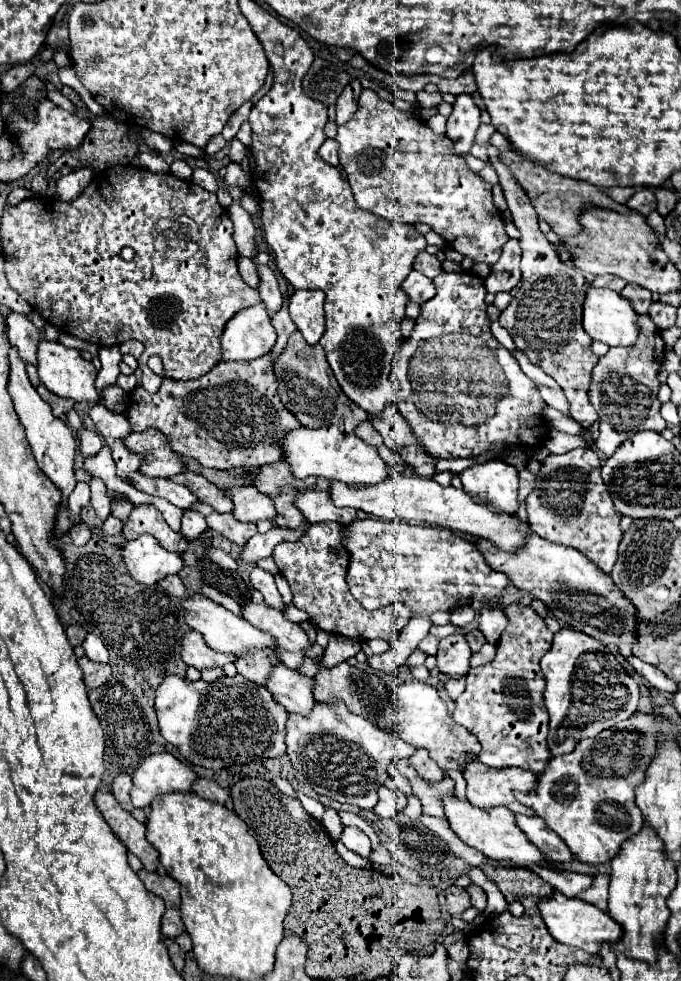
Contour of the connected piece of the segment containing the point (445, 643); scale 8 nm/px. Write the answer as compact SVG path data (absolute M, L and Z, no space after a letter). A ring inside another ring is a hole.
M452 634L440 640L438 644L438 668L440 672L458 678L470 670L470 656L472 650L468 648L468 642L462 634Z

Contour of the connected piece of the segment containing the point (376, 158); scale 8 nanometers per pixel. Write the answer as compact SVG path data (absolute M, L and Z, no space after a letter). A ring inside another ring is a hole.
M362 90L356 116L348 124L340 126L336 136L340 144L340 164L348 174L356 204L390 222L426 222L448 242L448 246L454 246L456 252L470 256L474 262L496 264L508 234L504 230L502 214L492 204L492 186L474 174L462 156L450 152L452 140L448 140L448 136L434 134L426 122L412 116L412 112L398 110L374 90Z

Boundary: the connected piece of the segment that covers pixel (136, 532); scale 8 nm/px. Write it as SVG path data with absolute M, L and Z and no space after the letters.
M146 504L134 506L122 532L128 540L138 538L140 534L152 534L164 548L170 548L172 552L184 552L188 548L188 542L166 524L164 516L154 506Z

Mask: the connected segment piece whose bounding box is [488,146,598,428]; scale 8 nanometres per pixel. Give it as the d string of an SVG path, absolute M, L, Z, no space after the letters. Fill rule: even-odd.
M488 146L488 156L490 156L490 164L498 172L500 186L504 190L512 220L522 234L520 238L522 280L512 290L514 300L500 314L500 326L504 326L510 332L516 348L522 354L526 354L526 358L534 366L542 368L550 378L554 378L560 384L560 388L564 390L570 402L572 418L584 428L588 428L598 420L596 410L588 402L590 374L598 356L590 348L592 338L582 328L586 278L578 268L574 268L572 262L562 262L556 256L556 252L552 250L552 244L546 240L546 236L538 228L538 214L534 206L530 204L526 192L520 188L516 178L510 174L510 170L498 160L498 150L494 146Z

